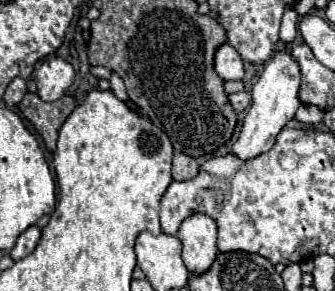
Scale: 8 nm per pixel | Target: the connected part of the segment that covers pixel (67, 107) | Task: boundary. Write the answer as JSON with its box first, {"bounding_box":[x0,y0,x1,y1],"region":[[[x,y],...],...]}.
{"bounding_box":[19,94,77,152],"region":[[[27,94],[21,104],[19,110],[21,114],[33,124],[33,128],[37,130],[37,134],[43,138],[45,148],[49,152],[55,150],[55,134],[61,128],[61,124],[67,120],[67,116],[73,112],[73,108],[77,106],[75,98],[71,96],[63,96],[55,102],[43,102],[37,94]]]}

